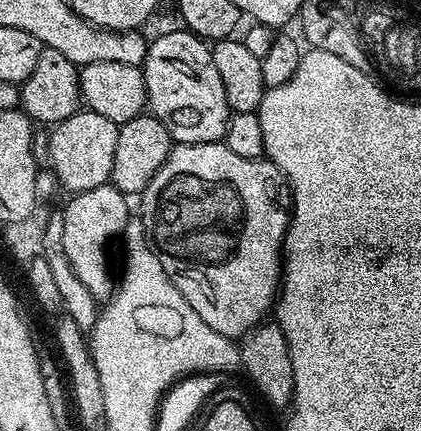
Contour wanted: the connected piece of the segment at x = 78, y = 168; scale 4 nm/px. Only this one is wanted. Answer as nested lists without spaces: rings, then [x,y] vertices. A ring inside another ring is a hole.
[[[88,109],[76,111],[67,121],[56,124],[51,131],[51,160],[57,179],[69,193],[95,189],[110,182],[115,165],[115,141],[118,124],[107,121]]]

